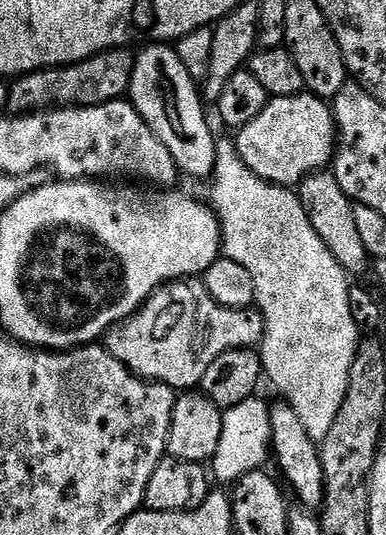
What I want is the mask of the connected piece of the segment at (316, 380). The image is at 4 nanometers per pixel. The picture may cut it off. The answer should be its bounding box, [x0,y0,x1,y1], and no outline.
[210,139,360,406]

